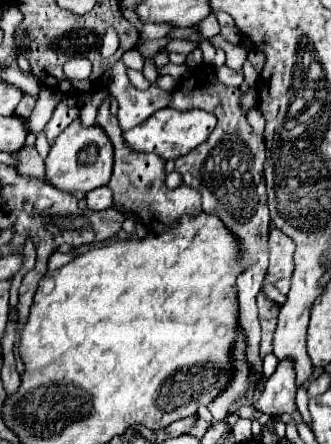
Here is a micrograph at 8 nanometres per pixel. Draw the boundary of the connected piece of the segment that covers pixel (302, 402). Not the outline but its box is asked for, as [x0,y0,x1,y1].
[295,386,311,427]

